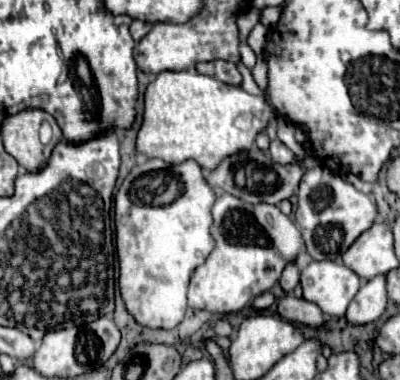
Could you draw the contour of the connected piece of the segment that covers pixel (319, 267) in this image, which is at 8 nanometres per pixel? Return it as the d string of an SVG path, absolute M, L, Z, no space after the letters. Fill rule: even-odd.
M335 260L311 262L301 270L303 298L315 302L327 316L345 316L345 310L361 284L361 276Z

